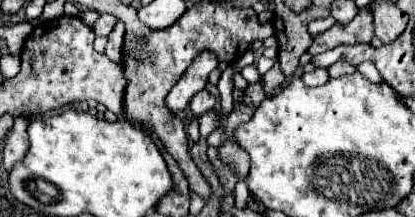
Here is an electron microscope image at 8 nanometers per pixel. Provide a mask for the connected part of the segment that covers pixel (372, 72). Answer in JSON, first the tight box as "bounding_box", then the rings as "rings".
{"bounding_box":[357,61,380,83],"rings":[[[370,61],[361,63],[359,66],[357,66],[357,69],[364,77],[366,77],[372,83],[373,81],[378,81],[380,79],[379,71]]]}

